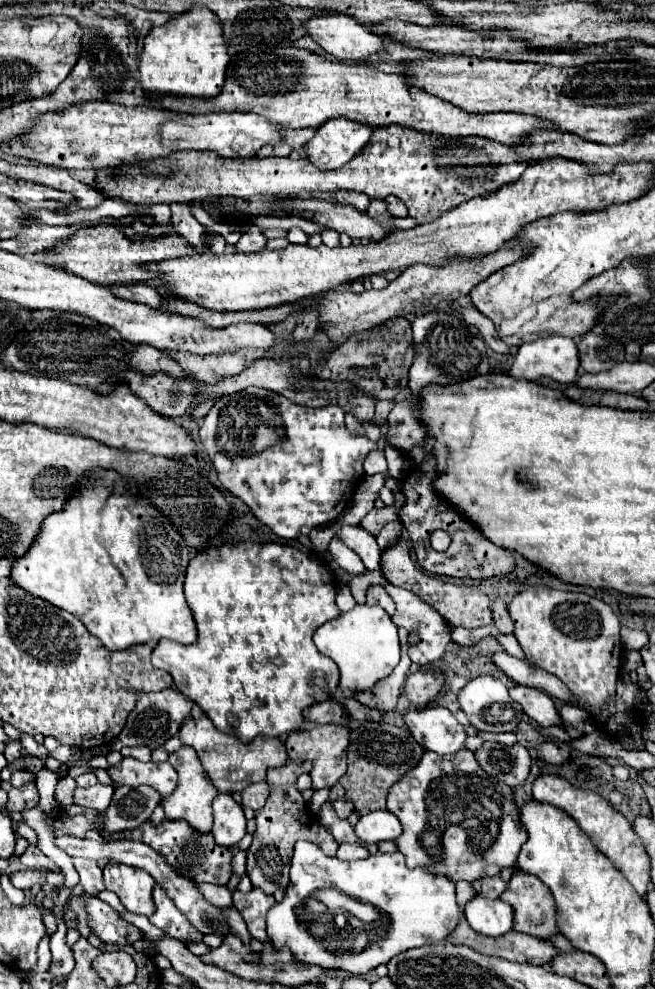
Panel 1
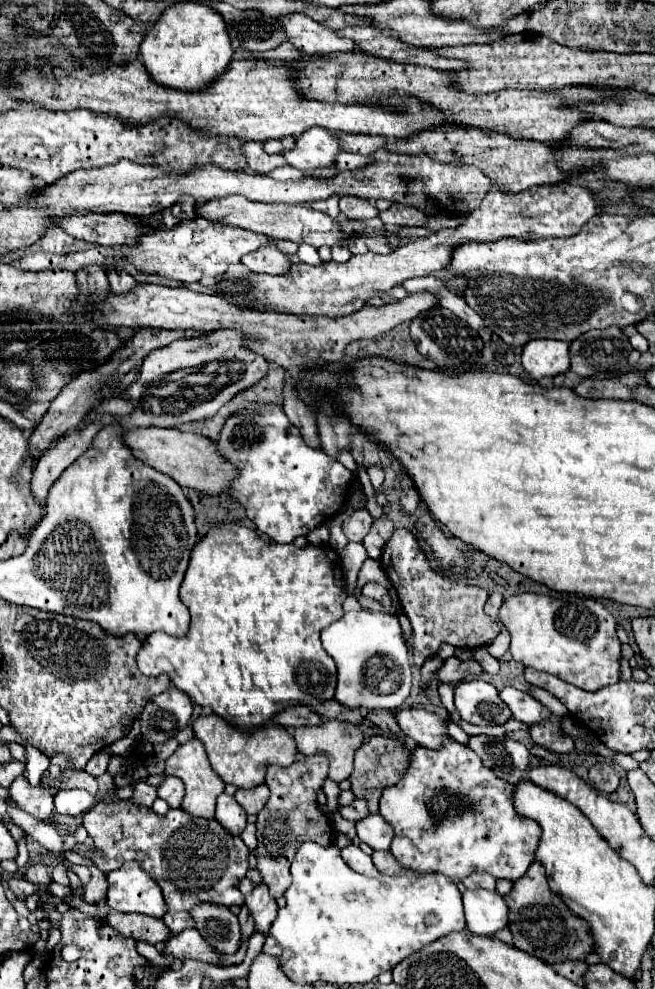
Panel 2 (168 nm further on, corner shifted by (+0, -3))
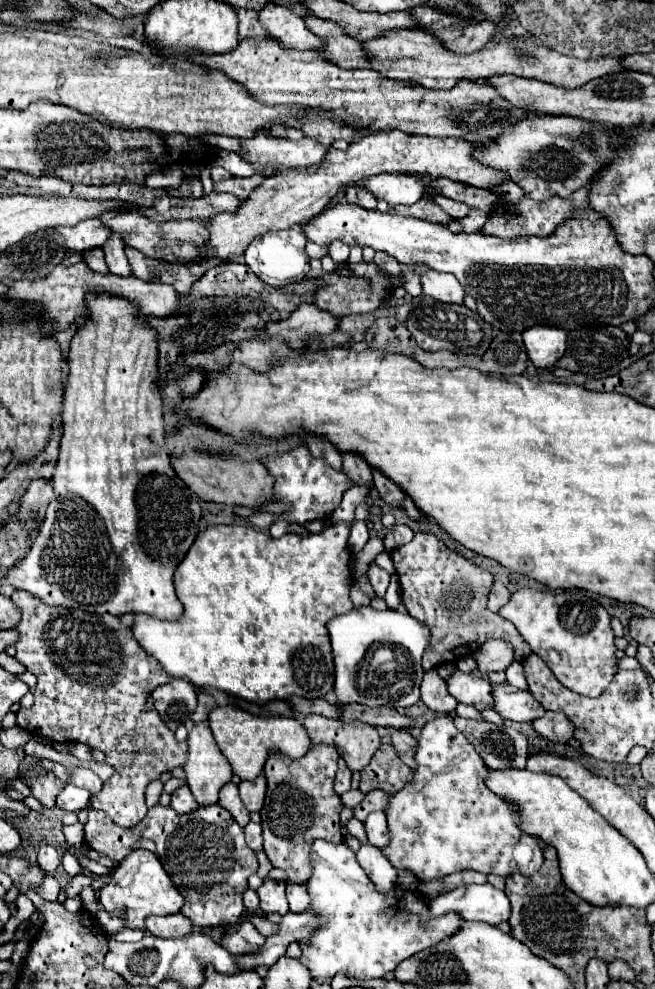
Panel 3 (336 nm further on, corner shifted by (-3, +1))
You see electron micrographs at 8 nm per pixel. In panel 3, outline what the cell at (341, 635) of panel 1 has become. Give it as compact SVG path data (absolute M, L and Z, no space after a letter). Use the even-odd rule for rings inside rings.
M354 607L350 613L334 617L328 621L328 633L332 641L332 653L336 663L336 681L334 693L338 703L364 703L364 705L388 705L388 707L410 707L420 699L420 681L422 681L422 653L430 641L430 631L426 625L420 625L414 617L400 611L376 611L372 607ZM374 643L396 647L398 655L388 663L388 677L378 675L374 669L368 671L366 679L360 673L364 657Z

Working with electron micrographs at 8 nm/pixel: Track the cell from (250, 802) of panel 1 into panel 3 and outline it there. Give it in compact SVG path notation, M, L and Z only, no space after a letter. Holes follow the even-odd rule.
M260 775L254 781L242 781L238 787L240 787L240 799L246 805L246 809L260 811L266 795L266 777Z

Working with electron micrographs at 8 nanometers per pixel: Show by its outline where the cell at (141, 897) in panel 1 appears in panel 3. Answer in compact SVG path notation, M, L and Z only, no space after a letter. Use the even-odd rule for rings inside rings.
M136 849L120 861L120 865L110 873L110 883L100 889L98 899L108 913L120 915L130 929L144 929L144 919L148 915L178 913L184 905L184 899L162 869L158 857L146 849Z

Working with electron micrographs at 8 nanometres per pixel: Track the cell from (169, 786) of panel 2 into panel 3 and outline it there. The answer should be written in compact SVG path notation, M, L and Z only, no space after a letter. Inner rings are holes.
M182 785L180 789L176 789L176 791L172 793L172 809L174 809L174 811L178 811L178 813L190 813L190 811L194 811L196 807L198 807L198 803L194 801L188 785Z

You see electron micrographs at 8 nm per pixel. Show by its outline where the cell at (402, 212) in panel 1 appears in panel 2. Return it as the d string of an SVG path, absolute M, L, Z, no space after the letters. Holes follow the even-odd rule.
M393 203L391 209L383 211L379 217L387 231L397 231L399 227L423 227L427 223L427 215L421 209L403 203Z

